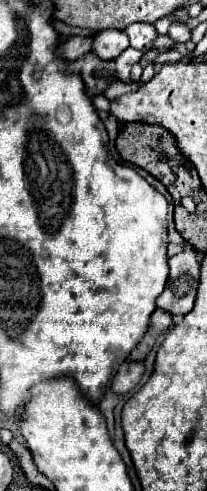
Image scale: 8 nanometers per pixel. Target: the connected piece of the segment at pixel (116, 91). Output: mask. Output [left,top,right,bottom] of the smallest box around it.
[107,81,143,99]

